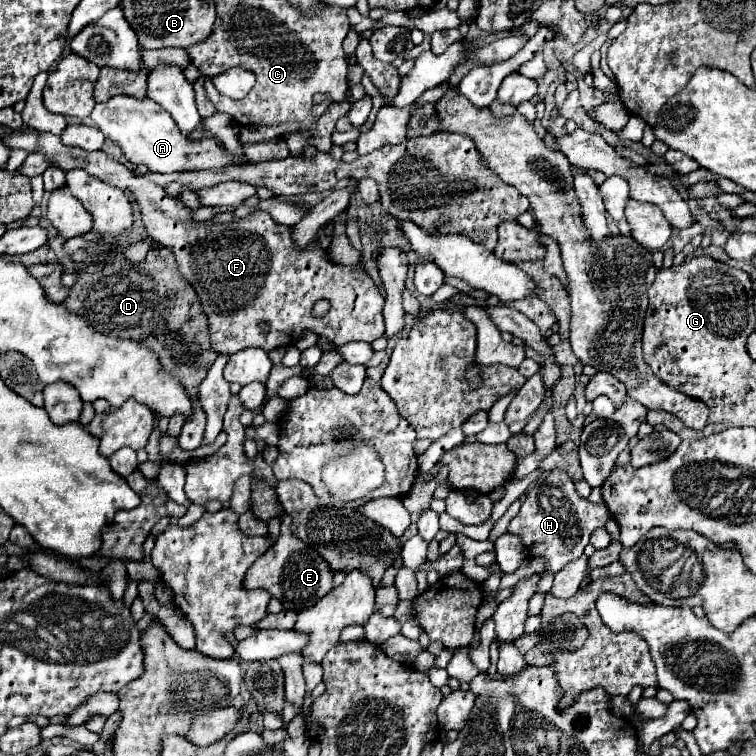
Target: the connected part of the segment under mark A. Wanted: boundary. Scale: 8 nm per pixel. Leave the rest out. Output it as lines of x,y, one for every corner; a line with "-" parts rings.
126,94
112,96
112,100
96,104
90,118
100,128
100,132
104,132
106,138
122,146
122,152
128,162
136,166
146,164
150,172
170,174
170,172
182,172
182,170
220,170
230,164
248,162
246,158
242,160
234,158
230,152
222,148
222,144
218,144
212,138
194,142
182,136
172,116
158,102
148,100
148,96
144,96
144,100
138,100
136,96
126,96

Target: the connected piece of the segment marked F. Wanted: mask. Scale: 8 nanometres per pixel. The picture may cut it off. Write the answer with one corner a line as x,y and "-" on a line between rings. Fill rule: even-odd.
36,132
36,138
36,152
44,154
52,166
64,172
84,168
88,174
134,194
150,238
174,254
180,274
196,290
204,314
208,316
214,352
234,354
248,346
258,346
266,352
288,348
308,330
328,338
336,348
356,340
374,342
384,336
384,296
376,282
362,266
340,266
332,262
318,240
312,240
306,248
294,248
292,228
282,228
262,210
254,210
244,218
234,218
228,224
198,222
192,218
194,210
184,206
178,196
170,196
148,178
134,178
124,164
116,162
106,152
96,150
90,154
82,148
66,146
60,136
50,132
-
320,298
332,304
330,312
324,318
312,318
310,310
-
262,320
270,324
268,334
262,334
258,328

